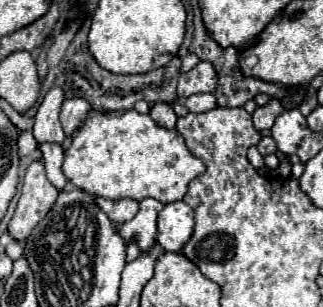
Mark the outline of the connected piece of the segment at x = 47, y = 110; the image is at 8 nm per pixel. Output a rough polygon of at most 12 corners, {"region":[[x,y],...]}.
{"region":[[53,87],[35,115],[37,143],[65,143],[59,123],[61,87]]}

